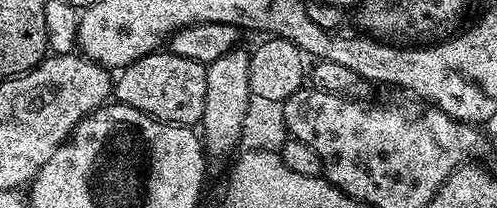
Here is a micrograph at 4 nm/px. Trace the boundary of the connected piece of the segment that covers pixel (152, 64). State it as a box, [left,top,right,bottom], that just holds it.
[112,51,205,127]

